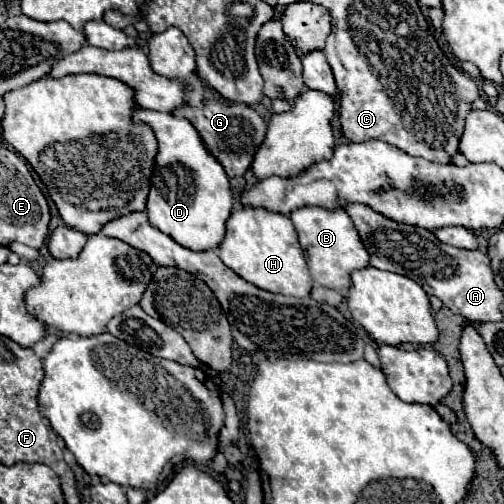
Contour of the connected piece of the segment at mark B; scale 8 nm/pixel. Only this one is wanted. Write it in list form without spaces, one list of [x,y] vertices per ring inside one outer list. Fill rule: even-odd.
[[[306,206],[292,212],[290,220],[294,222],[294,228],[300,238],[300,246],[306,256],[306,266],[312,274],[312,278],[326,288],[334,288],[342,294],[346,294],[352,286],[350,274],[352,270],[360,270],[370,266],[370,254],[352,222],[352,218],[344,212],[330,212],[318,206]]]

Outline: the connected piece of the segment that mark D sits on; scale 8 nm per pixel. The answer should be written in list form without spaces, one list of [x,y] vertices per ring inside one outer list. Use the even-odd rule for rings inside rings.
[[[136,108],[134,120],[150,124],[158,138],[158,168],[154,168],[154,180],[150,186],[150,196],[146,206],[150,224],[154,224],[154,228],[168,234],[178,244],[190,250],[216,250],[226,236],[226,220],[230,218],[232,210],[232,190],[224,168],[214,160],[214,156],[206,152],[202,138],[186,118],[176,118],[168,112]]]

